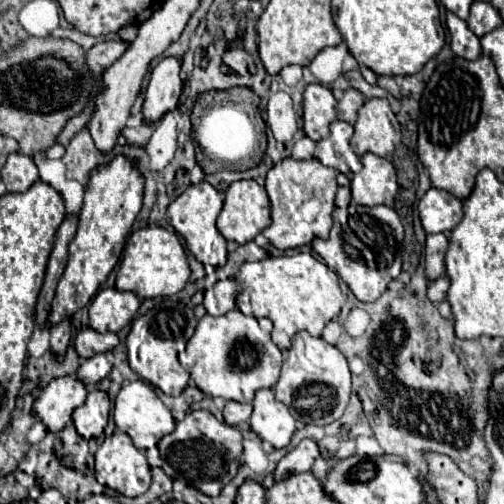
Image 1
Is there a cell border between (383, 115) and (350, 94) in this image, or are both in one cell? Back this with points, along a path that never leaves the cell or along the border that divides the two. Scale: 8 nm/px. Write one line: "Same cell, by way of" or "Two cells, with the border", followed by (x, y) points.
Two cells, with the border (354, 126), (358, 117), (359, 109), (363, 106), (363, 103), (365, 103), (366, 99)

